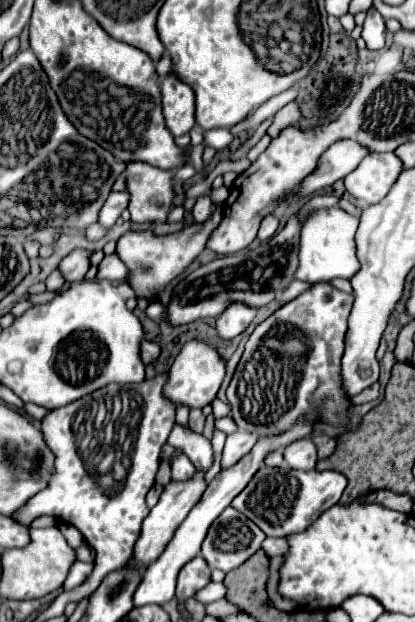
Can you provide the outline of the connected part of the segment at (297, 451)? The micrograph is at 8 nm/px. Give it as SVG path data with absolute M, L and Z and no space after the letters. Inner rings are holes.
M298 439L284 449L284 459L292 469L310 471L316 467L316 447L310 439Z

